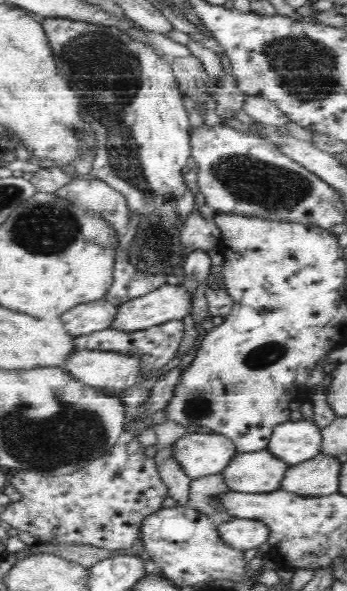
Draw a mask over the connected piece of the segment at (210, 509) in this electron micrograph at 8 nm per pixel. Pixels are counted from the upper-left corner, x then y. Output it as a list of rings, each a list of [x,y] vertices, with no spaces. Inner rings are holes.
[[[225,472],[199,476],[189,482],[186,505],[223,523],[232,518],[224,498],[233,492],[233,486],[225,481]]]

